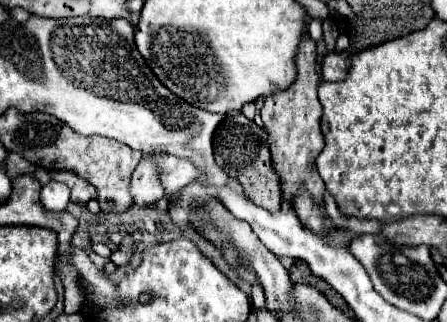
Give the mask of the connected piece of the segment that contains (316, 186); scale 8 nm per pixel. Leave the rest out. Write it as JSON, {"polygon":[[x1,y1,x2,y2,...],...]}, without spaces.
{"polygon":[[305,34,297,54,297,80,291,84,289,90,275,92,271,98,265,98,265,104,261,108,261,118,269,134,267,144,271,150,271,162,281,180,283,200,293,204,293,198,297,196,297,192,305,188,315,198,315,204,321,206,325,212,325,204,323,204,325,184,315,168,315,158,321,154,325,146,323,134,319,128,321,104,317,100,317,86,321,78,315,72,315,58,317,58,315,42]]}

